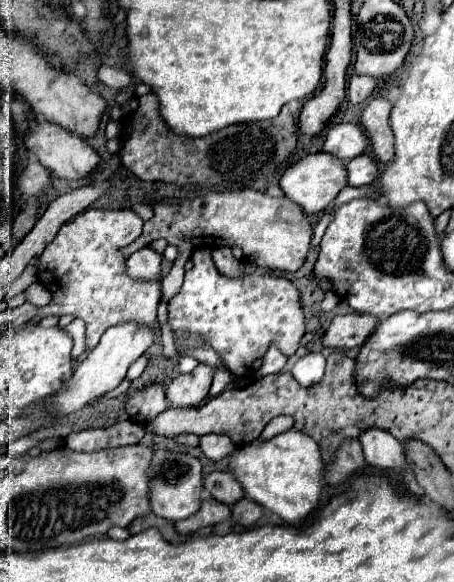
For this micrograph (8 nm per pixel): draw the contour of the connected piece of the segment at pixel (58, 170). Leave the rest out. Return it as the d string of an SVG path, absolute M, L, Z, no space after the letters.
M37 118L37 126L25 136L25 146L39 158L39 162L51 170L53 176L63 178L63 180L79 180L87 178L99 164L99 154L79 136L57 128L57 124L47 124L45 120Z

